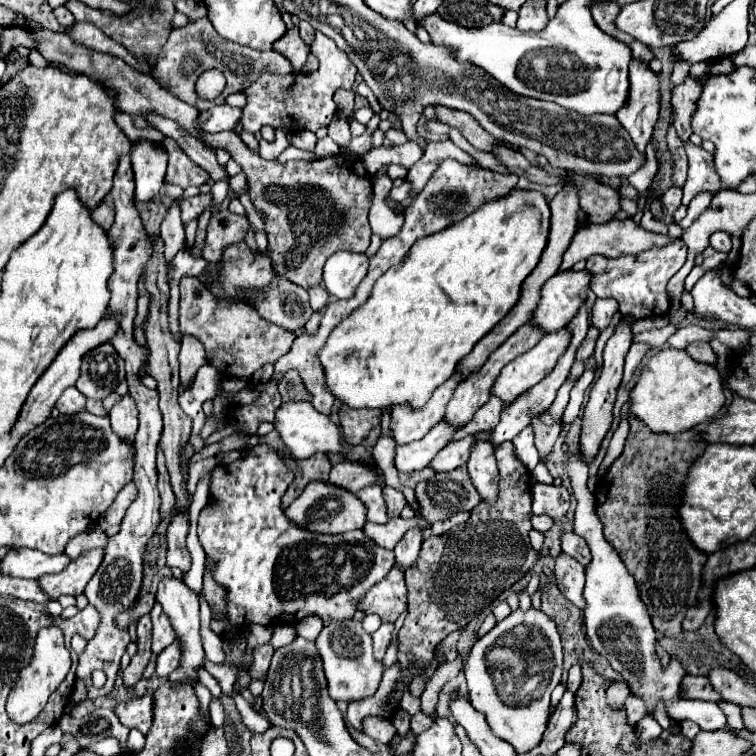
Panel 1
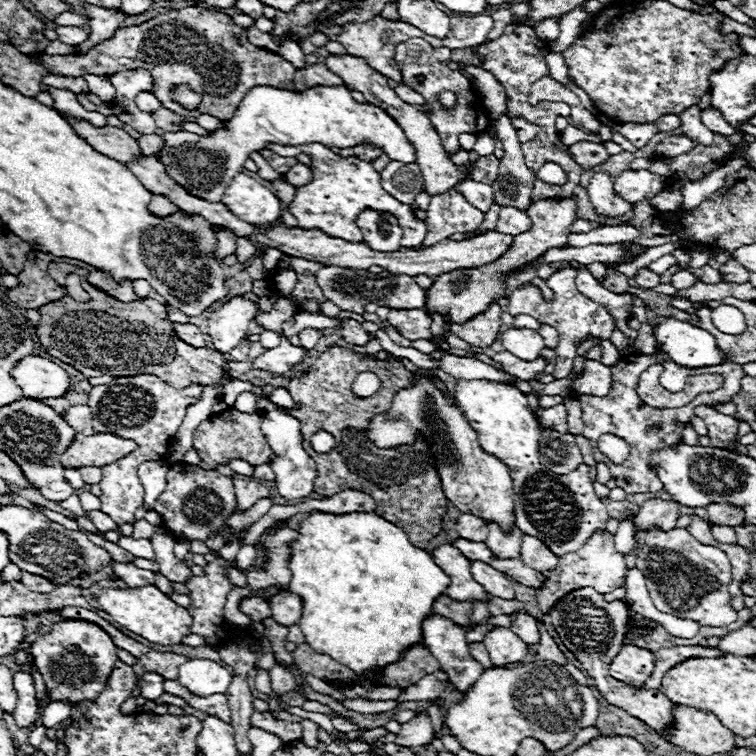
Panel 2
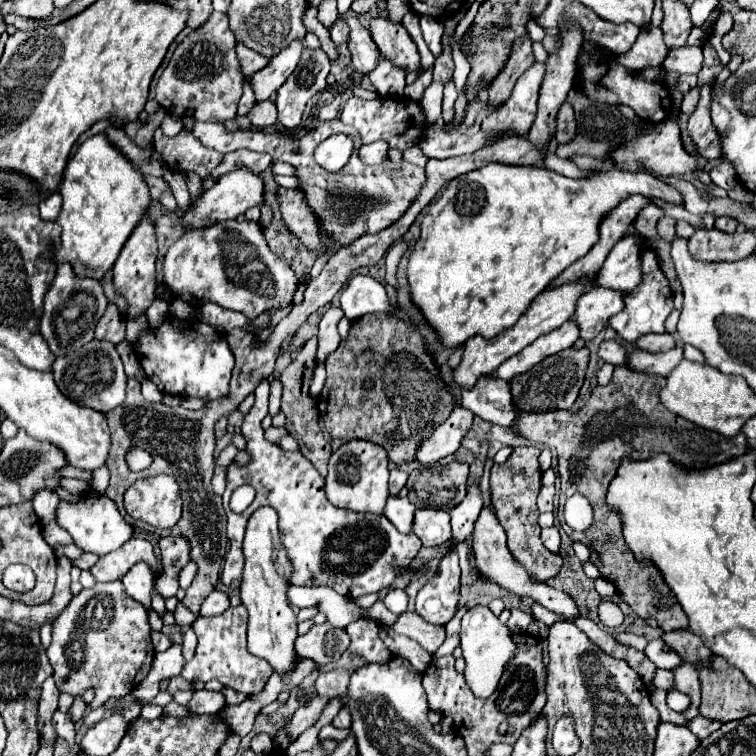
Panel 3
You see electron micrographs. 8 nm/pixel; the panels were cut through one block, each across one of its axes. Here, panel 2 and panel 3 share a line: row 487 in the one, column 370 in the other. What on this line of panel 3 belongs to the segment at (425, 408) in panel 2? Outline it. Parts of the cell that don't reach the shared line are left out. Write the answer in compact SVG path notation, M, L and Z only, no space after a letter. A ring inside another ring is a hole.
M350 440L332 452L326 476L326 496L332 504L340 508L352 508L356 512L374 512L382 514L388 500L388 456L384 448L366 442L366 440ZM354 470L358 480L354 482ZM354 482L354 484L352 484Z

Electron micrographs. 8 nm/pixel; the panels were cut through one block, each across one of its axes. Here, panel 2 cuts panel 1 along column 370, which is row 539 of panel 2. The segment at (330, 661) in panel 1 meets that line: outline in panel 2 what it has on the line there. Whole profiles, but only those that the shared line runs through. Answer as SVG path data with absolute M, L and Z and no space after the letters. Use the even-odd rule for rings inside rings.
M684 528L638 534L638 542L644 544L644 548L640 550L636 564L648 580L648 594L660 612L694 620L702 626L728 626L738 620L738 612L732 608L728 592L732 566L722 550L700 544Z

